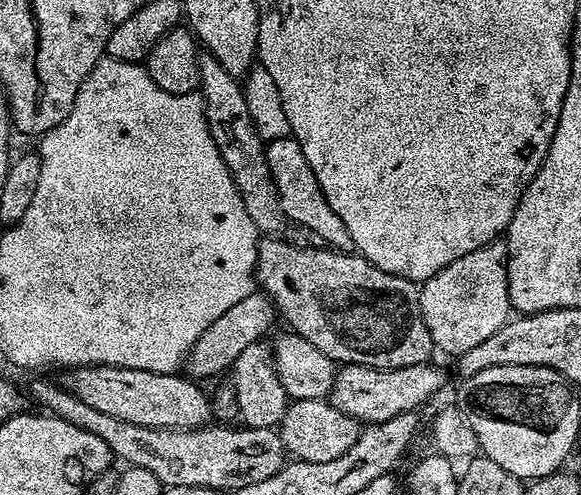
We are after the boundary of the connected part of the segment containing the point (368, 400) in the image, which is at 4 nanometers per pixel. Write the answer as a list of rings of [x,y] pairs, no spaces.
[[[433,361],[412,364],[404,368],[372,368],[371,366],[343,365],[335,373],[328,401],[340,412],[352,416],[359,424],[377,424],[417,411],[433,394],[442,390],[446,374]]]

